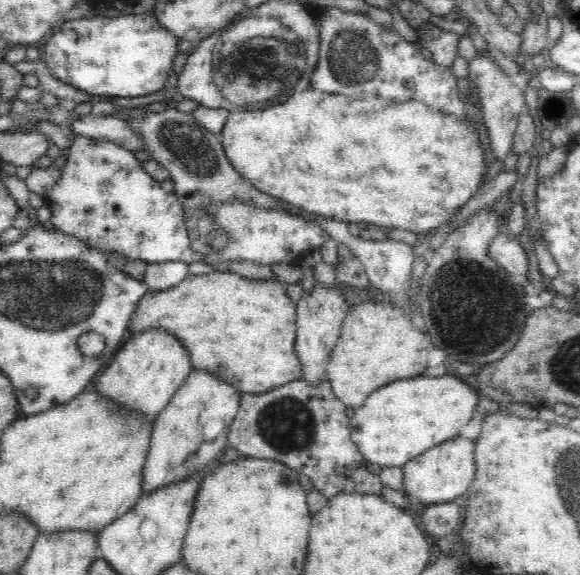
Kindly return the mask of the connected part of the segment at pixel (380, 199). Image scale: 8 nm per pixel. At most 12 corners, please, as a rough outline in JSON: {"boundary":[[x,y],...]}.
{"boundary":[[309,88],[219,133],[257,190],[415,235],[479,190],[471,120]]}

